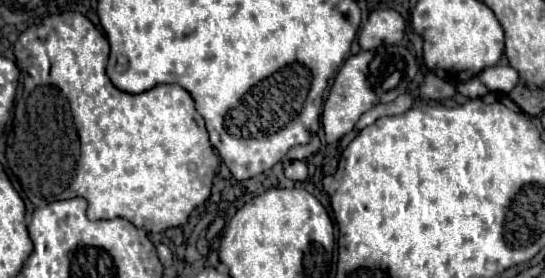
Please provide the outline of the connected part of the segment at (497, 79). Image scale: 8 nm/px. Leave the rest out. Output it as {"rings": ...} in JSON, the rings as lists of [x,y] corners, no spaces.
{"rings":[[[490,66],[478,74],[480,82],[490,92],[510,92],[518,82],[518,72],[512,66]]]}

